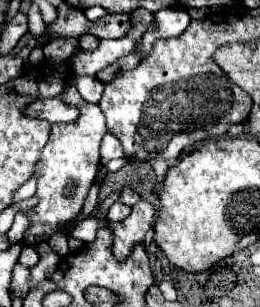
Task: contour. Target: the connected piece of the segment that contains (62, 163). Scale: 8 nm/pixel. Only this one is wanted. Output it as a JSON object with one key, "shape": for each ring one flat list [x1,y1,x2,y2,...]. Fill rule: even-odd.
{"shape":[[68,81,68,85,64,87,64,91,60,93,60,97,64,99,64,103,70,103,72,107,78,107,80,115,76,119,76,123,58,123,50,127,50,139,46,143,46,147,42,149,42,157,36,163,36,171,40,175,38,179,38,191,36,195,40,197,40,203,30,209,30,219,32,223,48,223,48,225,60,225,60,223,70,223,74,221,74,217,80,213,82,203,88,195,90,185,94,183,96,171,100,167,100,141,106,135,106,123,104,123,104,113,100,111,98,105,90,105,86,103,78,89,74,87,74,81],[68,181,76,181,78,189,76,195,72,199,64,197,64,189,68,185]]}

